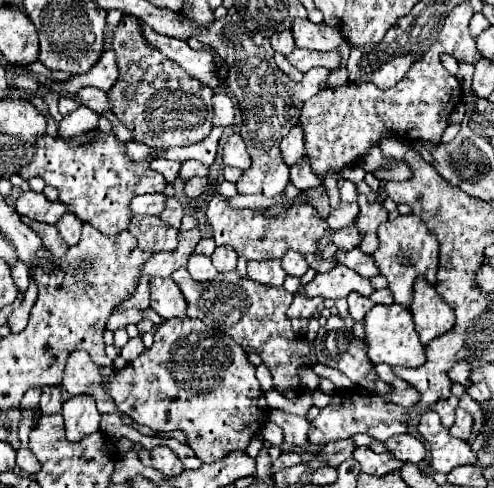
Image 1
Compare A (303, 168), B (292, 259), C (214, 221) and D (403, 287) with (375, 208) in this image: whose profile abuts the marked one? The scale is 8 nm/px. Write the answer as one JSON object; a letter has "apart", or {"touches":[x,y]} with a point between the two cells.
{"A":"apart","B":"apart","C":{"touches":[359,234]},"D":{"touches":[378,236]}}

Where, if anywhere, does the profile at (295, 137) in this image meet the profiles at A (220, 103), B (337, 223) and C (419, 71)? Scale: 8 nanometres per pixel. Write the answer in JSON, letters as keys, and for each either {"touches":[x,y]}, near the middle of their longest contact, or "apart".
{"A":"apart","B":"apart","C":{"touches":[302,139]}}

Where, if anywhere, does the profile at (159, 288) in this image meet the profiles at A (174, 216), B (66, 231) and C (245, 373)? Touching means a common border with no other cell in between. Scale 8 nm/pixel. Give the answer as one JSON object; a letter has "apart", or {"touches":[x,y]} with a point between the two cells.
{"A":"apart","B":"apart","C":{"touches":[175,317]}}

